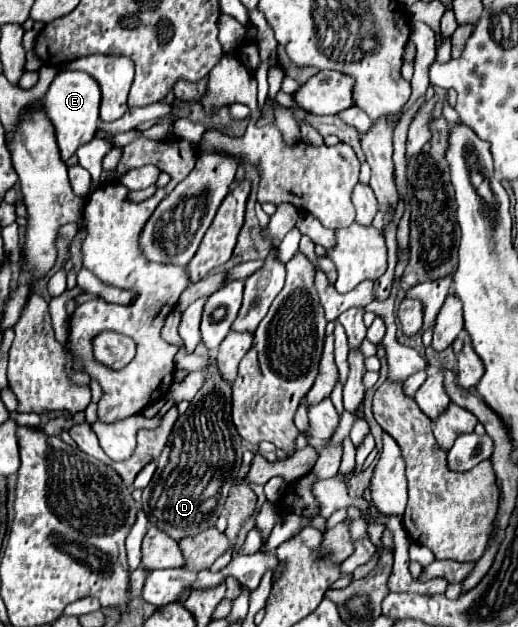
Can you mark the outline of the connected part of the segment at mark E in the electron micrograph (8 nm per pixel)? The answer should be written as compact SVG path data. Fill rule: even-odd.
M61 70L51 82L43 98L43 110L55 128L55 138L57 138L57 146L61 150L63 162L67 162L77 152L79 146L93 140L97 122L99 122L99 102L101 102L101 90L97 82L85 72Z

